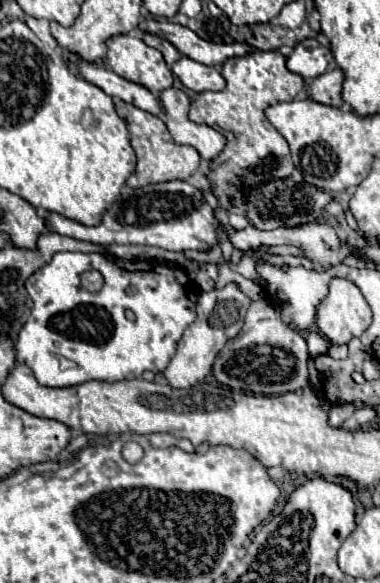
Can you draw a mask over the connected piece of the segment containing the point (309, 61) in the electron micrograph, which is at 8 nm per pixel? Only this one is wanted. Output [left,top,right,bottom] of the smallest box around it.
[287,38,333,78]

